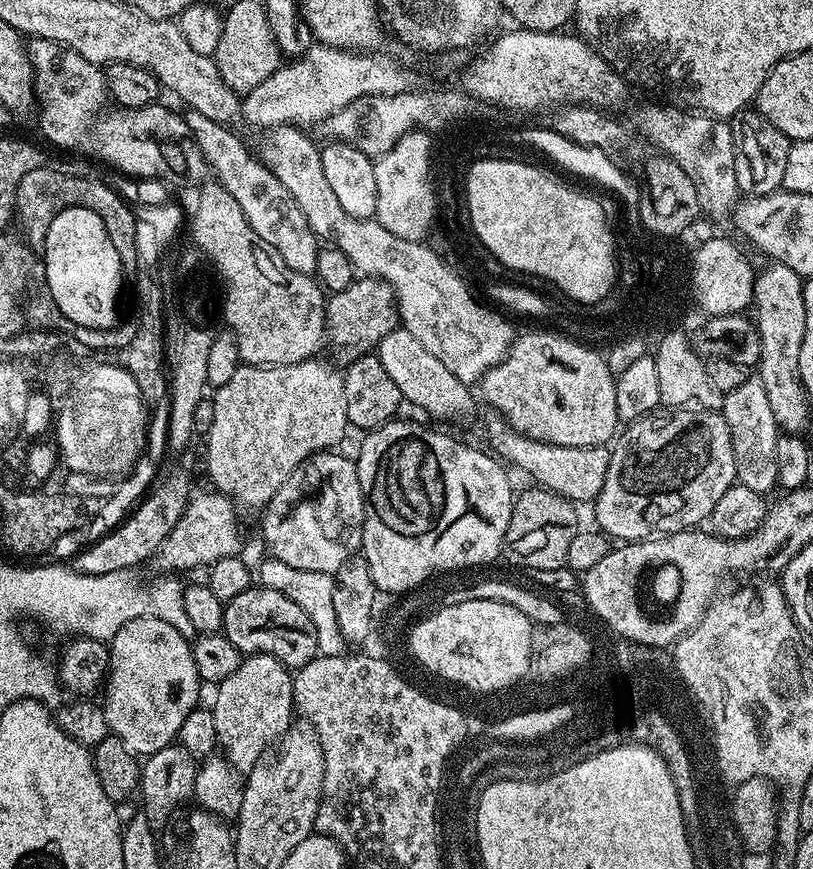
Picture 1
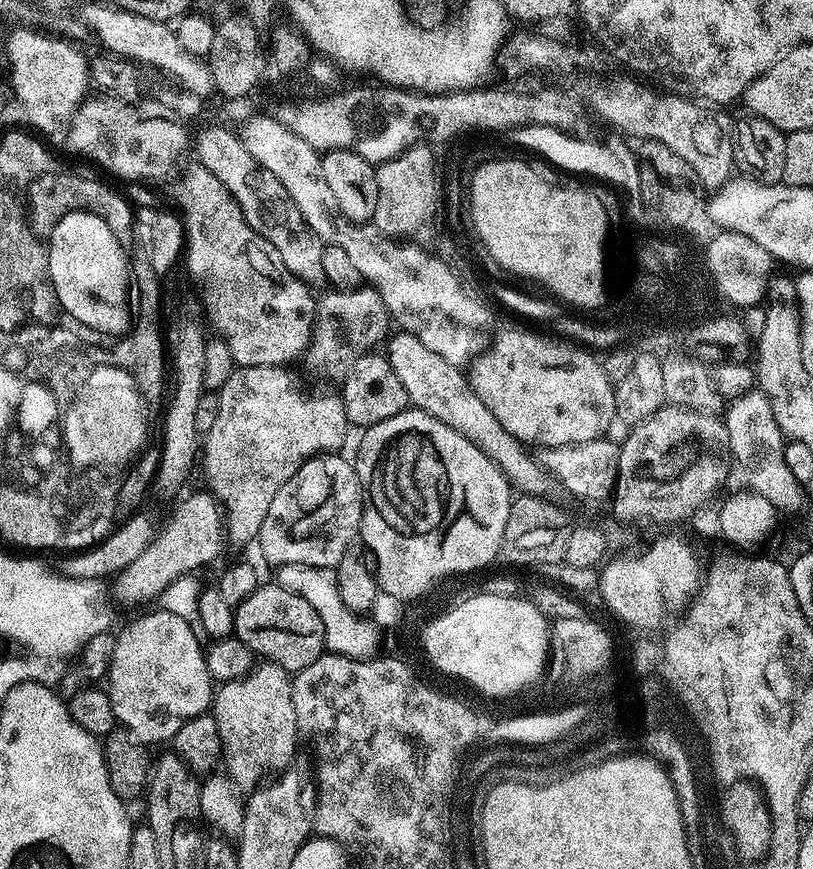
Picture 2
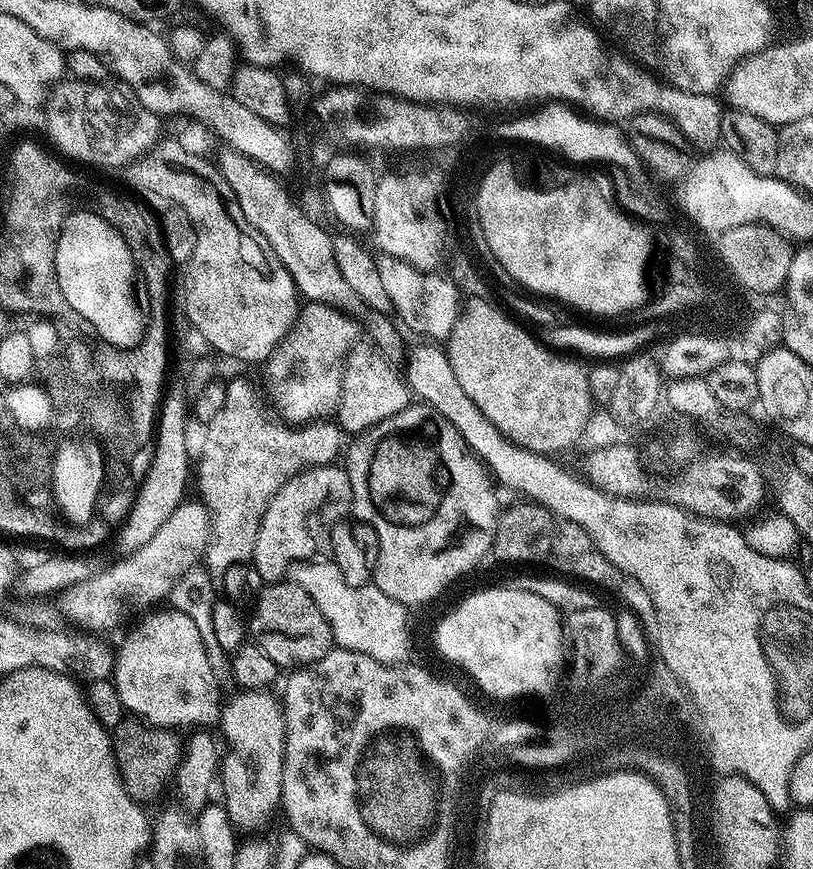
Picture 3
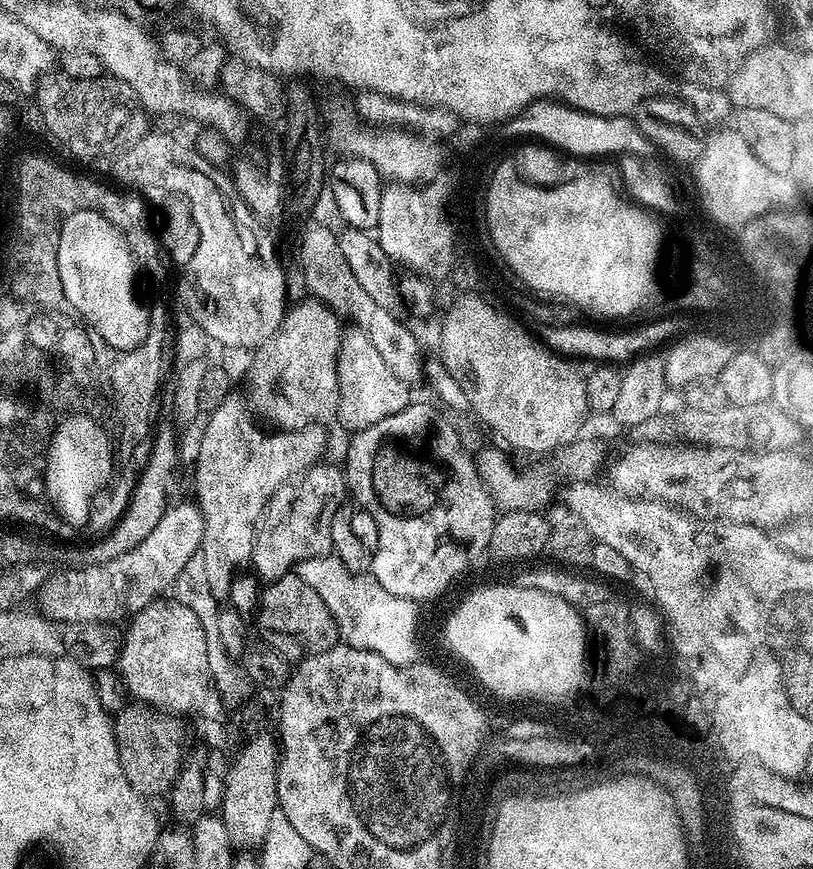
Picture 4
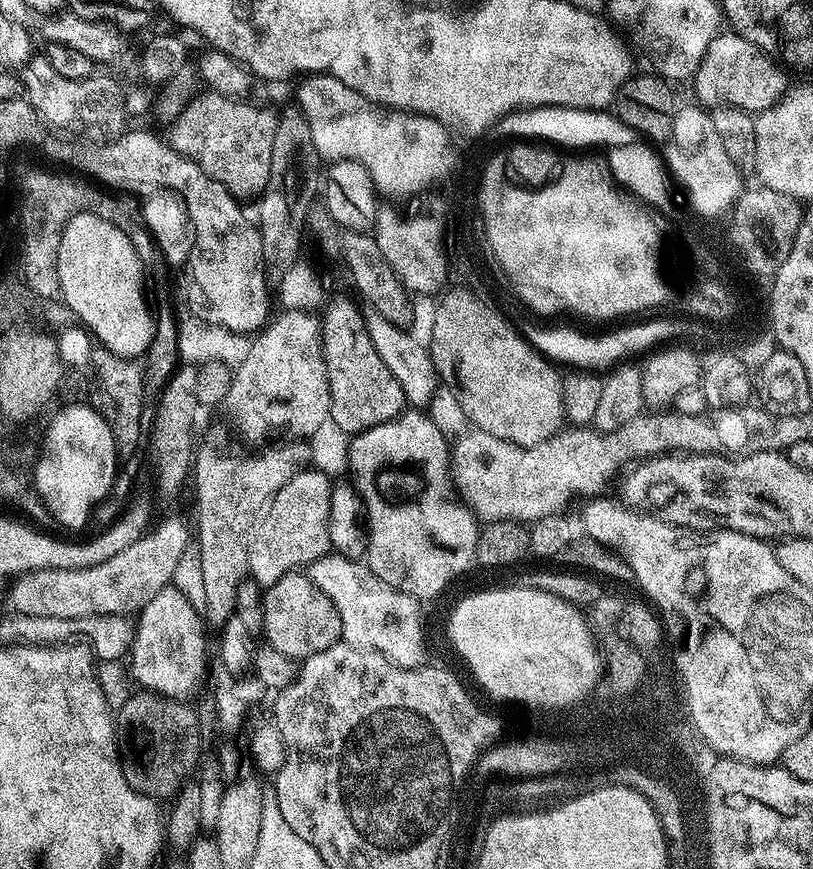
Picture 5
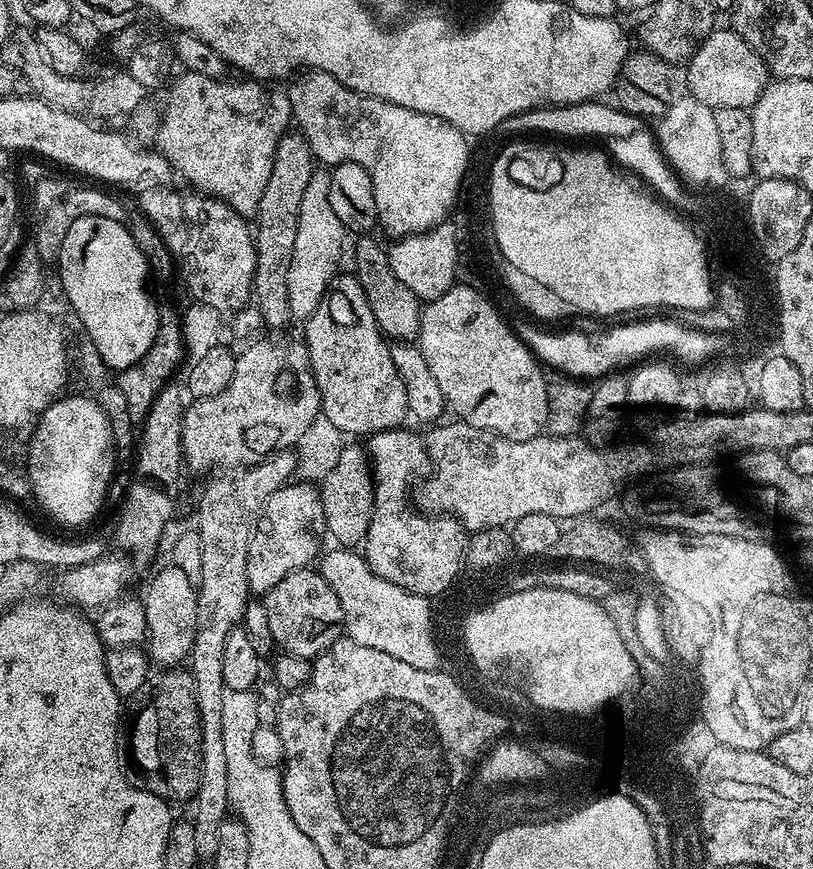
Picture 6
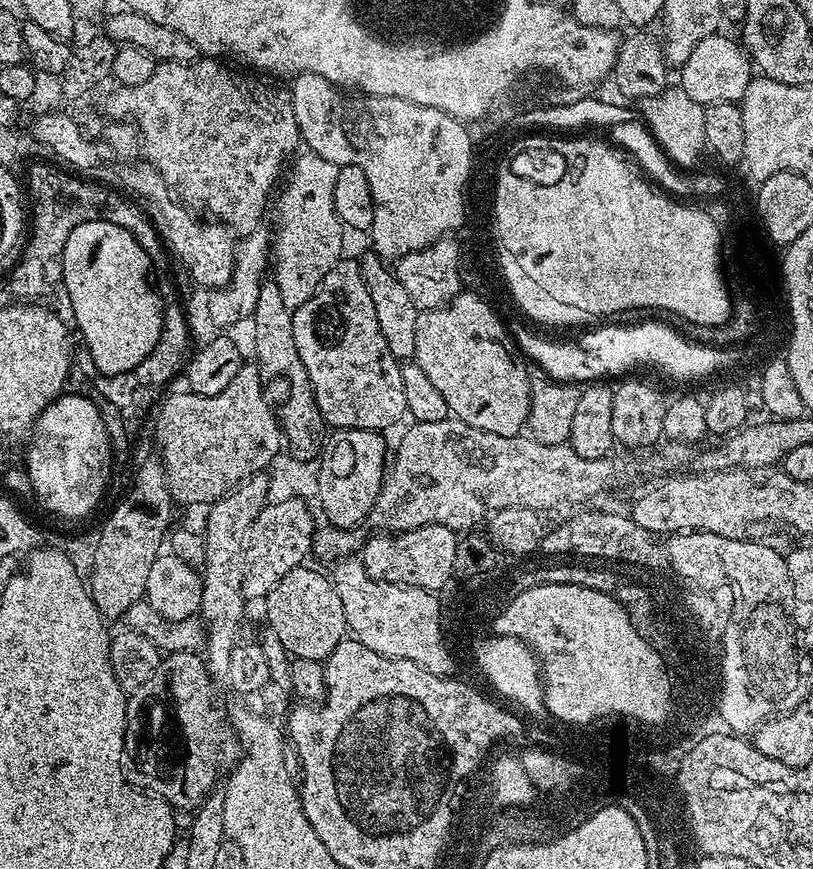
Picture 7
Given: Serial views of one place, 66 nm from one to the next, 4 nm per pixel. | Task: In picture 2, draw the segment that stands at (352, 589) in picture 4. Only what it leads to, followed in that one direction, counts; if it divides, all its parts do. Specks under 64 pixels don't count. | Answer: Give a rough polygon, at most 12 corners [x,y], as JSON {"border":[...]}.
{"border":[[281,564],[275,583],[322,618],[329,653],[371,660],[381,629],[342,602],[333,569]]}

